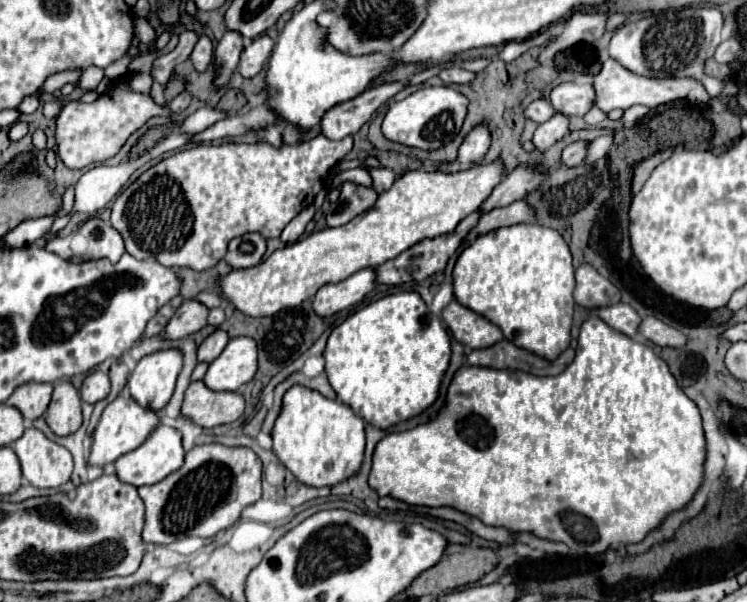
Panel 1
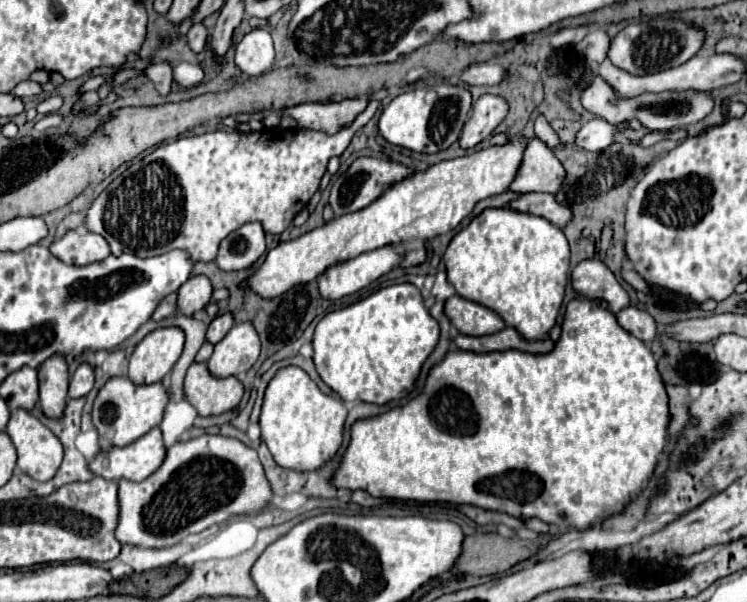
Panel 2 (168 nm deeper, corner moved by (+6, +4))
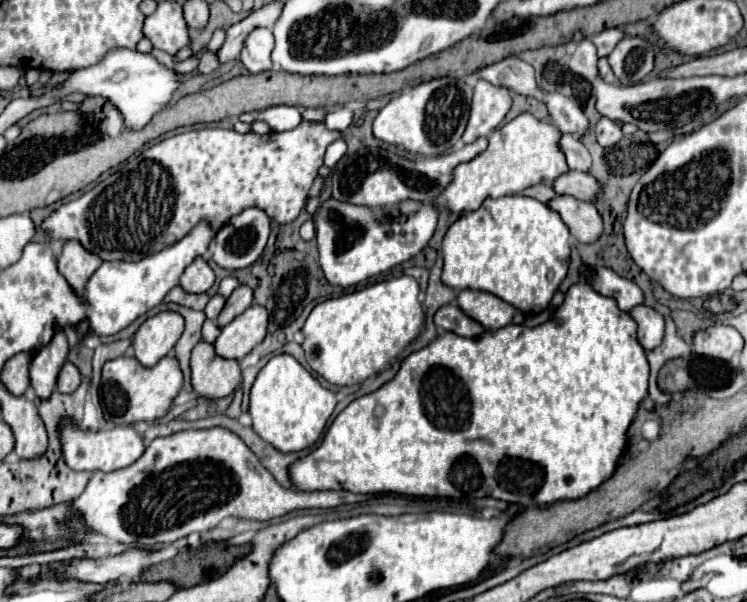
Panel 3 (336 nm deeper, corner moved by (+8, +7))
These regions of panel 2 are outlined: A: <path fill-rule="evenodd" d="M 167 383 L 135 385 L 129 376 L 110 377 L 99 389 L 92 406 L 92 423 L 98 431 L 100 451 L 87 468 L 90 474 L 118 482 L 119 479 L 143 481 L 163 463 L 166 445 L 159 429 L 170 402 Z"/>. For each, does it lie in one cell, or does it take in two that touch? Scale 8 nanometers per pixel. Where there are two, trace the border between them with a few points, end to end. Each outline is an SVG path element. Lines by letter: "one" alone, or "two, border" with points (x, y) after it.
A: two, border (157, 426), (150, 428), (127, 444), (122, 446), (114, 445), (106, 450), (100, 450)

